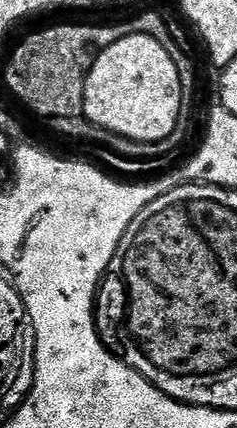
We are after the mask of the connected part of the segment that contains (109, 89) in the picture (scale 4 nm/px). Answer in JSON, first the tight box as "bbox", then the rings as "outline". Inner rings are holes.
{"bbox":[82,33,182,143],"outline":[[[130,33],[94,58],[84,87],[82,112],[93,125],[121,137],[144,143],[170,141],[182,113],[182,100],[182,80],[172,55],[148,34]]]}

